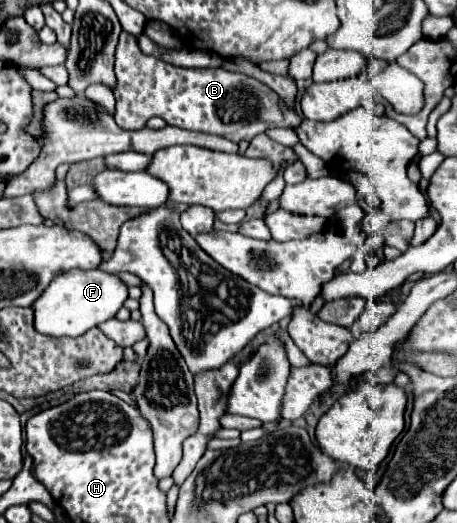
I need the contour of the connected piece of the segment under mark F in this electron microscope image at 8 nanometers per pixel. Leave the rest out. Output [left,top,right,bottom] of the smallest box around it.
[32,270,128,338]

